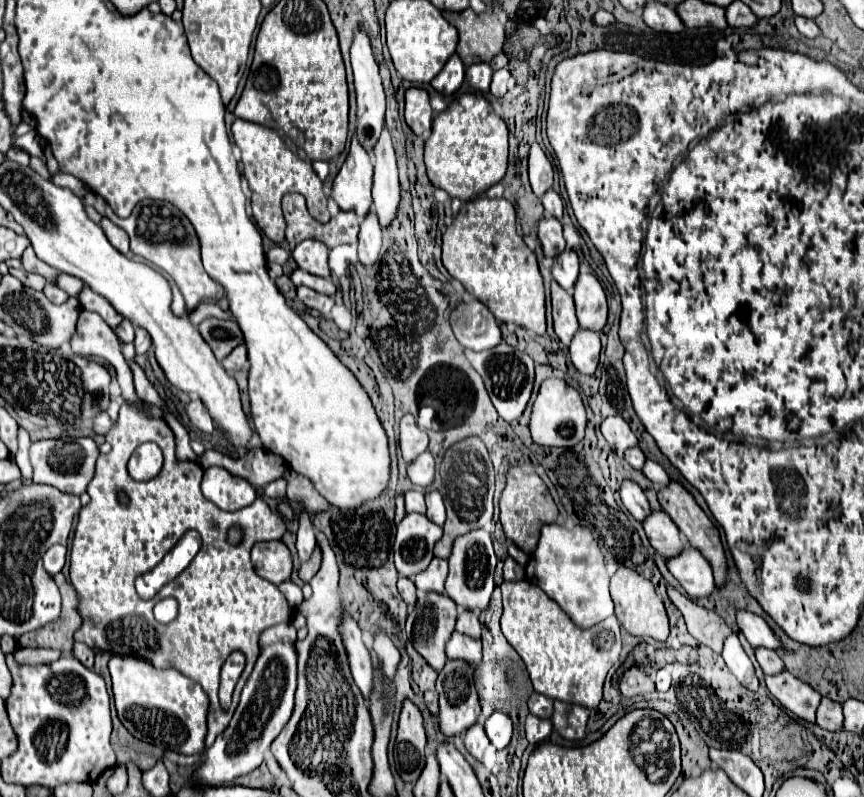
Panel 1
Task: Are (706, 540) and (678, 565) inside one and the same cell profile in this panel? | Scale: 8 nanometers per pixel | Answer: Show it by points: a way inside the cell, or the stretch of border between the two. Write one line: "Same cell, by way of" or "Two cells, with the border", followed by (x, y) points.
Two cells, with the border (686, 543), (698, 548), (701, 554), (707, 558), (711, 565), (717, 588)

